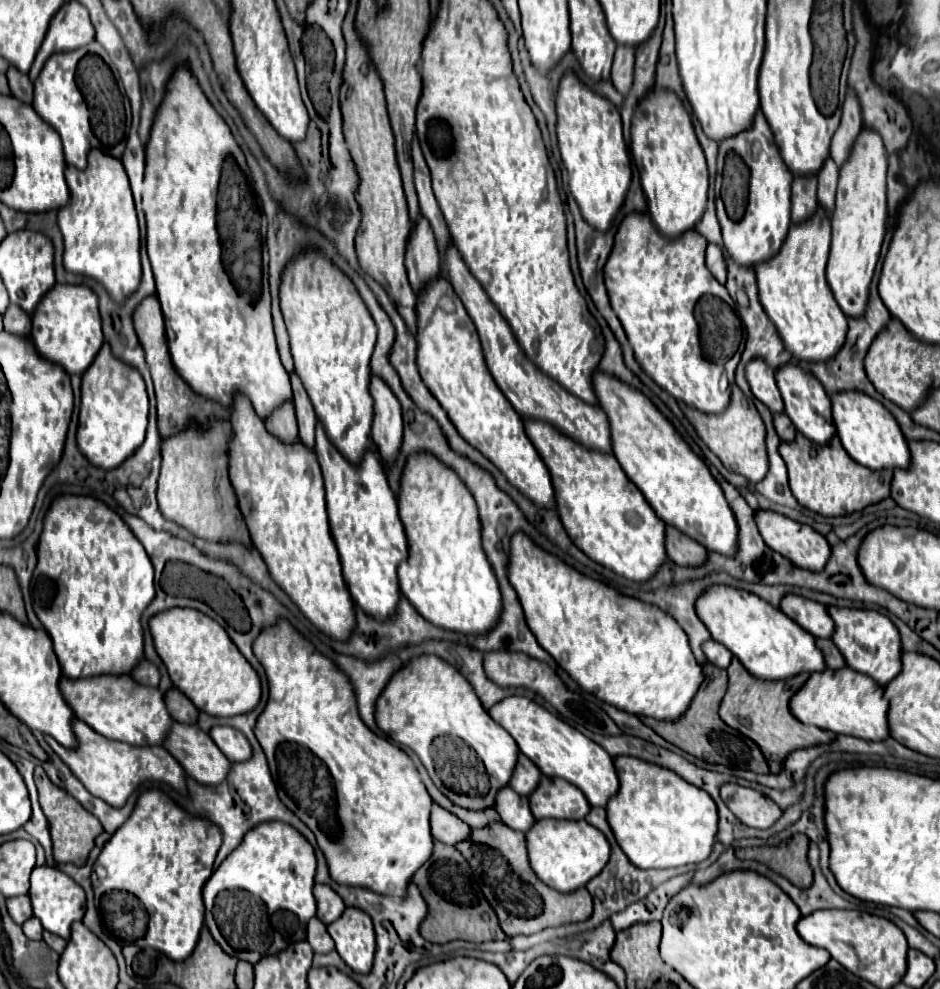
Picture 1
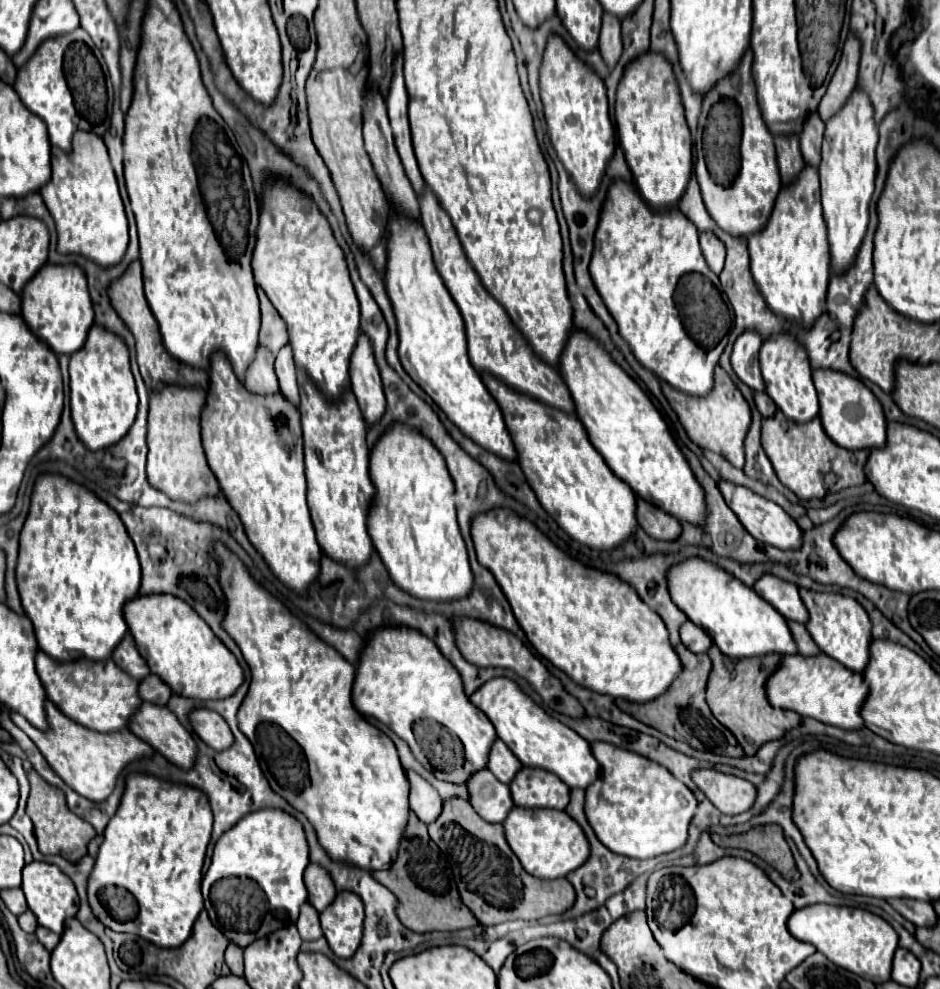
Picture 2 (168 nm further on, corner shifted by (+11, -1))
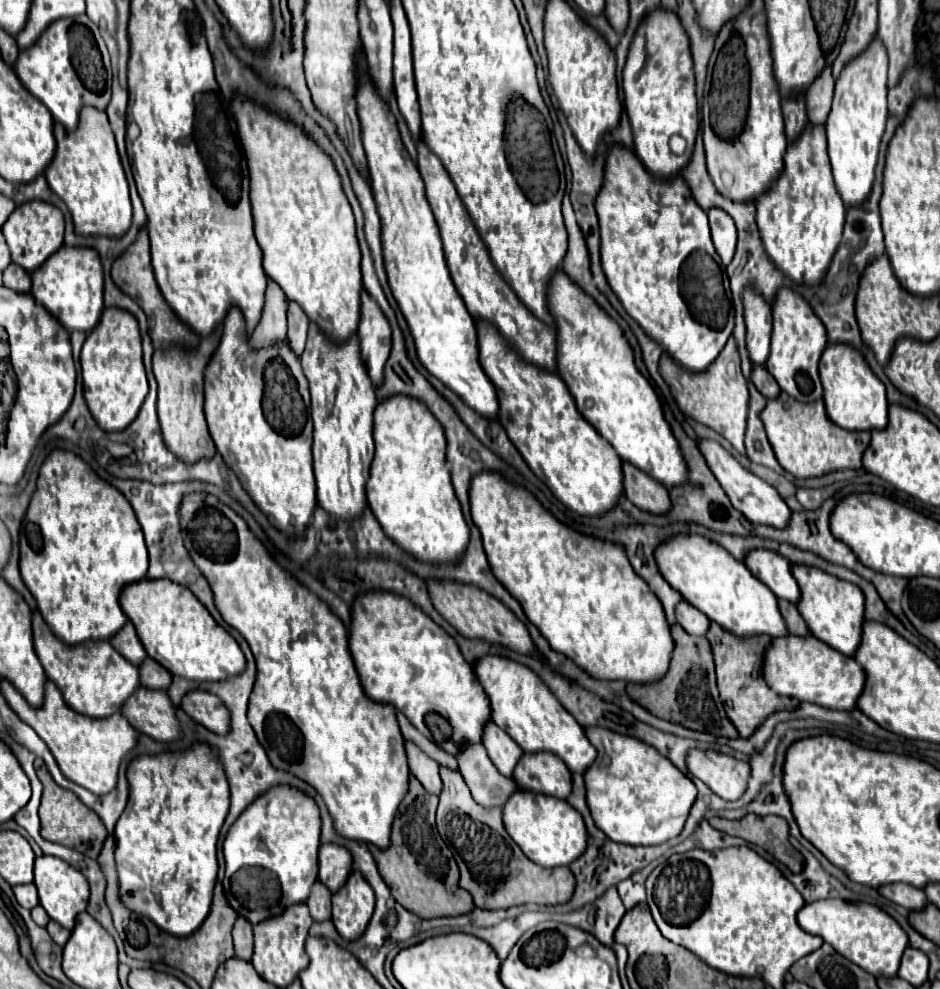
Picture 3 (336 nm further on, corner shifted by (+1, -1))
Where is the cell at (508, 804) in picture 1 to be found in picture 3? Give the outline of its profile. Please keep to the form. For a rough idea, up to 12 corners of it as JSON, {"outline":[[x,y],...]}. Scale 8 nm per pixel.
{"outline":[[481,743],[461,745],[459,773],[479,805],[501,807],[515,781]]}

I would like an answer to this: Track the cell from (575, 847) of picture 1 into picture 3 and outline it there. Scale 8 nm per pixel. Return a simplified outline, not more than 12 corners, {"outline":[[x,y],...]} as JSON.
{"outline":[[515,789],[511,839],[537,865],[585,851],[583,817],[563,799]]}

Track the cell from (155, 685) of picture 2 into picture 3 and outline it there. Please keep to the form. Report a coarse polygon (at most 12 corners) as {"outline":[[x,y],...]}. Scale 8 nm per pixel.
{"outline":[[151,657],[139,665],[139,683],[165,691],[171,673]]}

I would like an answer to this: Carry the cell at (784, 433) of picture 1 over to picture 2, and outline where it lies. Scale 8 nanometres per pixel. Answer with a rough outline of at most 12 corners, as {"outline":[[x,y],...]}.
{"outline":[[755,393],[755,405],[763,417],[773,417],[775,403],[767,393]]}

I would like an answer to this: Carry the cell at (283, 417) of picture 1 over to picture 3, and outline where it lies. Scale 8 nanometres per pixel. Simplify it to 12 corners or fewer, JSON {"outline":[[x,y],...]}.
{"outline":[[273,279],[253,345],[287,337],[287,297]]}

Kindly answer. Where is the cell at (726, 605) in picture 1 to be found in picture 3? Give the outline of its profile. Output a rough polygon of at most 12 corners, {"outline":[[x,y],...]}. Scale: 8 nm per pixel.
{"outline":[[673,535],[655,561],[723,629],[787,633],[777,597],[703,535]]}

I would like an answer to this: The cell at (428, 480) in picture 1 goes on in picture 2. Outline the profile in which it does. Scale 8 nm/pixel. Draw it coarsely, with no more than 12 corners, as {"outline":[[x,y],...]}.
{"outline":[[407,425],[371,451],[371,541],[425,601],[475,581],[443,455]]}

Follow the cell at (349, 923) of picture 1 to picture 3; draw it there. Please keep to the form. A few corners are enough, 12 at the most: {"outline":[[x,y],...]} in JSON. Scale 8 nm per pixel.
{"outline":[[351,871],[333,895],[333,923],[357,939],[373,915],[375,893]]}

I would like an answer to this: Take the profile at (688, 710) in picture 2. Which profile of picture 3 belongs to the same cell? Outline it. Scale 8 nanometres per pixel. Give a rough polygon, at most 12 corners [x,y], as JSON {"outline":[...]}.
{"outline":[[671,625],[669,671],[627,693],[659,719],[739,737],[707,637]]}

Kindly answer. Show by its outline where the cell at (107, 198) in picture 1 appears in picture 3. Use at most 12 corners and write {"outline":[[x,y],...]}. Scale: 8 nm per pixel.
{"outline":[[105,111],[55,123],[49,187],[75,233],[131,225],[129,185]]}

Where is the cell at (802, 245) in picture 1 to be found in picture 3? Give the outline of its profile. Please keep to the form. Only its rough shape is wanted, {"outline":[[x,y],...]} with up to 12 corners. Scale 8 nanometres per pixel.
{"outline":[[825,125],[757,199],[771,261],[817,285],[841,243]]}

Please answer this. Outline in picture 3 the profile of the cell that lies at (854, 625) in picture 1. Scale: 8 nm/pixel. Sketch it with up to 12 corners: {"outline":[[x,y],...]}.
{"outline":[[793,563],[809,633],[851,657],[865,599],[857,585]]}

